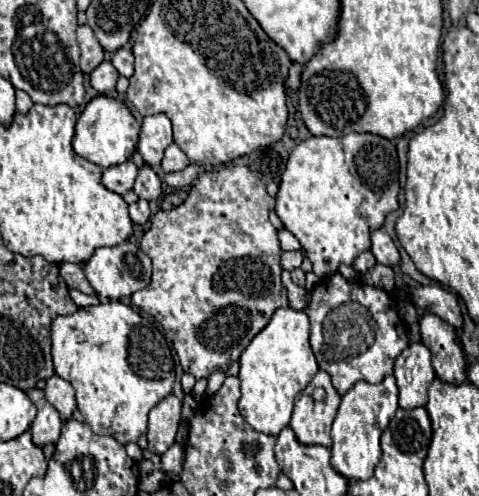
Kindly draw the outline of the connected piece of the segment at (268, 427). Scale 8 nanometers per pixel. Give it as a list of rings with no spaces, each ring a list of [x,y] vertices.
[[[278,308],[268,326],[254,336],[240,356],[240,414],[254,430],[278,436],[290,424],[294,398],[308,386],[316,372],[318,364],[310,346],[308,316],[294,308]]]

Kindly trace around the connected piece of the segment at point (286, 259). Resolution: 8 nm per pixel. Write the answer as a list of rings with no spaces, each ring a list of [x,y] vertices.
[[[282,252],[282,260],[280,260],[280,264],[282,264],[284,270],[292,272],[294,268],[298,268],[298,266],[302,264],[302,258],[304,258],[302,252]]]

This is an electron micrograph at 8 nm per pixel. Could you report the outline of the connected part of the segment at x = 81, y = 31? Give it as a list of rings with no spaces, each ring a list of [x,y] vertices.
[[[88,24],[78,26],[76,36],[78,36],[80,50],[82,50],[80,68],[82,68],[84,74],[90,74],[98,64],[102,64],[102,60],[104,60],[104,50],[102,50],[100,42],[96,40],[96,36],[94,36],[94,32],[92,32],[92,28],[90,28]]]

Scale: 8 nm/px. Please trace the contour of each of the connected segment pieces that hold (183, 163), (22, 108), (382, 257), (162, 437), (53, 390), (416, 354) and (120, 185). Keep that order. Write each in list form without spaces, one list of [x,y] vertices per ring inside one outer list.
[[[170,144],[166,148],[164,160],[162,160],[162,170],[164,172],[178,172],[178,170],[184,170],[188,164],[192,164],[192,162],[188,160],[188,156],[176,144]]]
[[[16,90],[16,108],[18,108],[18,112],[22,112],[22,114],[26,114],[30,108],[34,106],[34,102],[32,102],[32,98],[24,92],[24,90]]]
[[[374,230],[372,232],[372,248],[370,248],[370,252],[374,254],[374,258],[376,258],[378,264],[394,266],[394,264],[400,262],[398,248],[396,248],[396,244],[392,242],[392,238],[384,230]]]
[[[168,394],[160,404],[150,412],[150,428],[148,428],[148,450],[162,454],[174,444],[174,436],[180,424],[182,402]]]
[[[50,376],[46,380],[44,394],[48,402],[60,412],[62,420],[68,420],[76,408],[76,398],[74,398],[74,388],[60,376]]]
[[[422,342],[410,344],[394,364],[394,378],[400,390],[400,408],[412,410],[418,406],[426,406],[428,402],[428,386],[436,378],[432,362],[432,354]]]
[[[128,160],[128,162],[124,162],[124,164],[118,164],[118,166],[112,166],[112,168],[104,170],[104,174],[102,174],[102,184],[104,184],[108,190],[124,196],[128,190],[134,188],[136,176],[138,176],[138,168],[136,168],[136,164],[134,164],[132,160]]]

